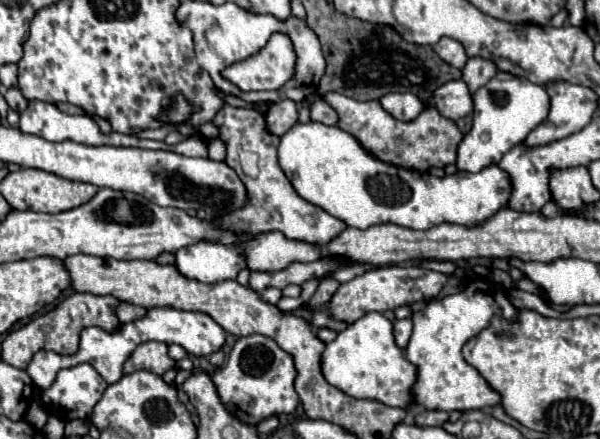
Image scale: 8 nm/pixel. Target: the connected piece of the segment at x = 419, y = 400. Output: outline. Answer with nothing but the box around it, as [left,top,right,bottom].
[405,280,517,412]

